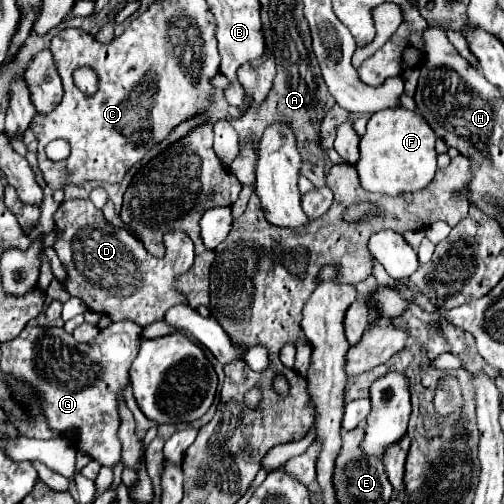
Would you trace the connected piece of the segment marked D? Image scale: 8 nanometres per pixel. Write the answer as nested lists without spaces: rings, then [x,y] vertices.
[[[65,200],[53,214],[57,240],[53,250],[67,270],[63,290],[69,296],[81,298],[87,310],[109,314],[117,320],[131,320],[139,326],[163,320],[165,312],[175,304],[185,304],[183,294],[173,288],[175,278],[189,270],[195,258],[193,240],[185,232],[167,232],[167,254],[153,258],[141,240],[131,236],[127,230],[111,226],[101,210],[89,200]]]

